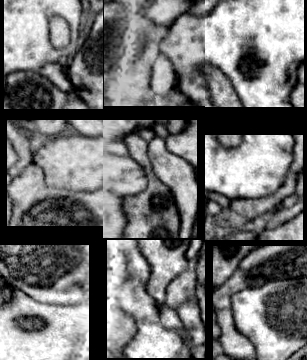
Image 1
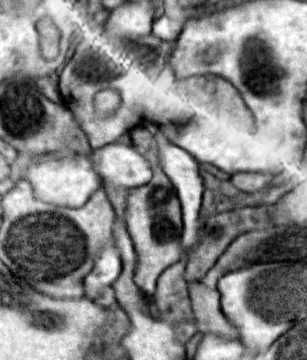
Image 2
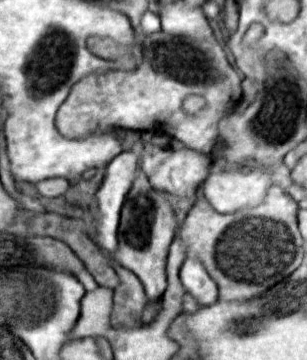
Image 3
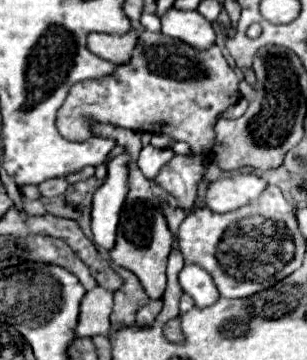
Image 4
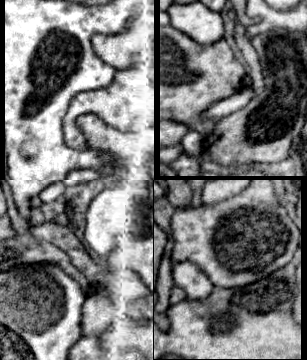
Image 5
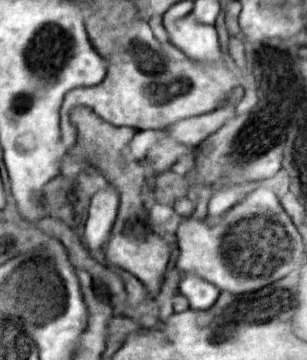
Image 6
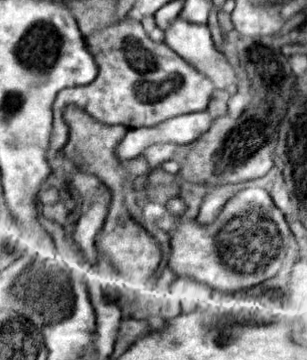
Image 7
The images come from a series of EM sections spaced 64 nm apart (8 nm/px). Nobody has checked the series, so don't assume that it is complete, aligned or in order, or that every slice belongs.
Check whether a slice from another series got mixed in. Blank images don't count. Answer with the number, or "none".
none

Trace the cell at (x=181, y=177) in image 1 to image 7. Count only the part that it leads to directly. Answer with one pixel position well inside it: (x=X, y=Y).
(x=85, y=232)

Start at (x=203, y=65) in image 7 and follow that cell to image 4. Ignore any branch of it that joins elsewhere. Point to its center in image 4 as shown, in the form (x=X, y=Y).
(x=192, y=28)

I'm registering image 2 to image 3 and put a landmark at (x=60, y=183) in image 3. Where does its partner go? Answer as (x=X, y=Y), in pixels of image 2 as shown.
(x=240, y=178)

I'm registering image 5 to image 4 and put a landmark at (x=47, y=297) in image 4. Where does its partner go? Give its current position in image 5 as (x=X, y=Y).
(x=46, y=303)

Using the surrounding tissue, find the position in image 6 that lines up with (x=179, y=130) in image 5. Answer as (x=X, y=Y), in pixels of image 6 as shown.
(x=173, y=141)

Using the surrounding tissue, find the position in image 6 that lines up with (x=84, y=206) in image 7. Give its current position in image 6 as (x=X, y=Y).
(x=91, y=208)

